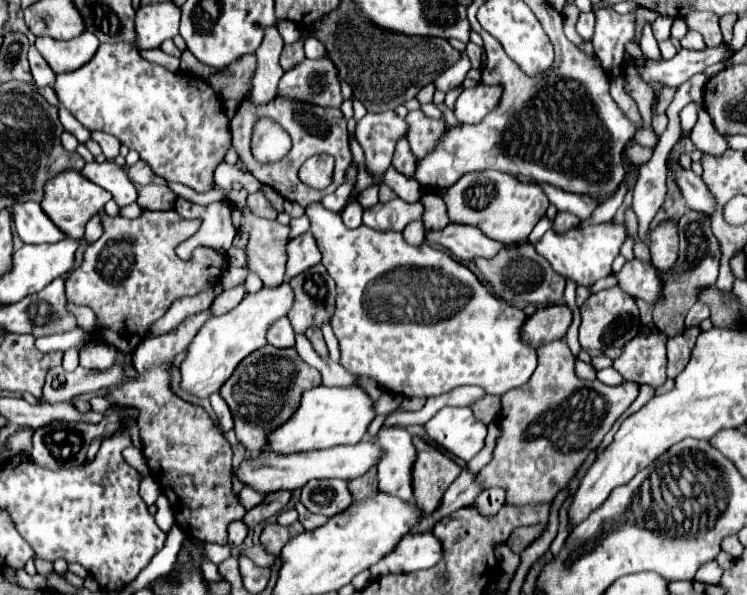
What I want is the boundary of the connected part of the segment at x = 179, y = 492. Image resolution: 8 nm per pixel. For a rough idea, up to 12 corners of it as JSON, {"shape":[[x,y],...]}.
{"shape":[[207,310],[135,350],[137,376],[105,398],[139,412],[151,478],[175,522],[227,544],[247,512],[231,446],[171,388]]}

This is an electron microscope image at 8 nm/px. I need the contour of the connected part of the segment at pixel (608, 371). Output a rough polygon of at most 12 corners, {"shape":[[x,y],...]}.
{"shape":[[613,368],[597,372],[597,378],[605,384],[619,384],[623,376]]}

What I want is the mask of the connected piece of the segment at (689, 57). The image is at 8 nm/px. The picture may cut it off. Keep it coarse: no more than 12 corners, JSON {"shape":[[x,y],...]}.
{"shape":[[727,42],[681,48],[671,60],[647,60],[639,74],[677,88],[731,56]]}

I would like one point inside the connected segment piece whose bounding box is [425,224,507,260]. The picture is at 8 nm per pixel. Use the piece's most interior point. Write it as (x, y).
(465, 242)

